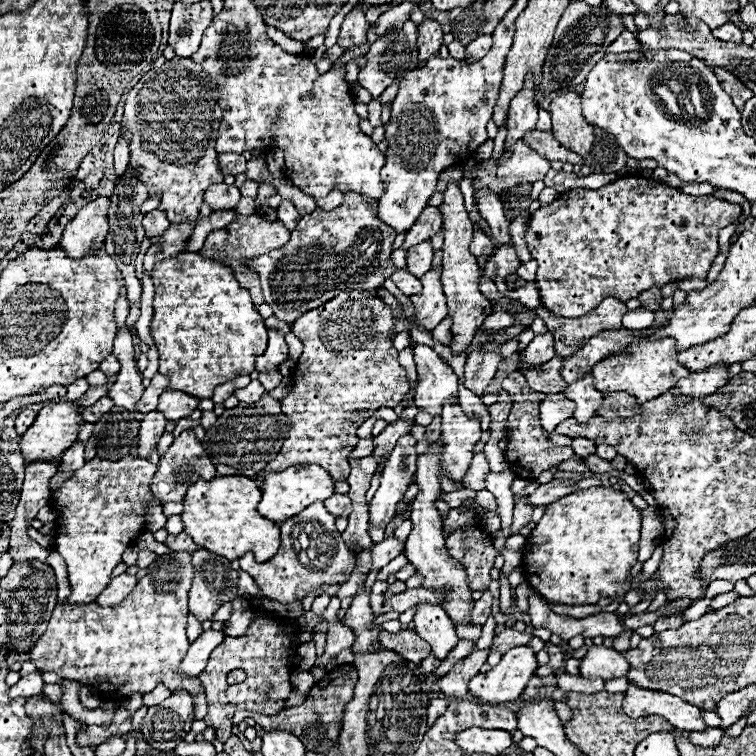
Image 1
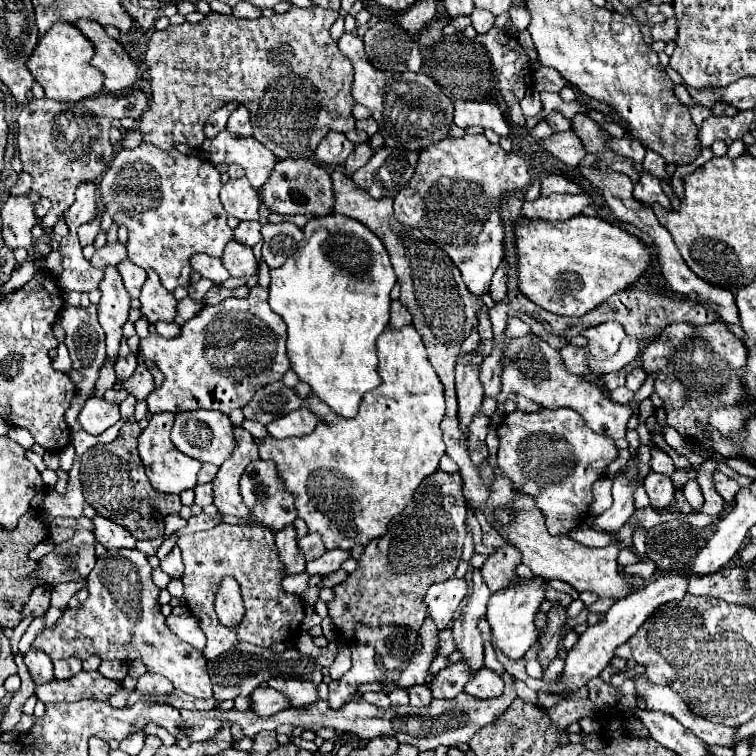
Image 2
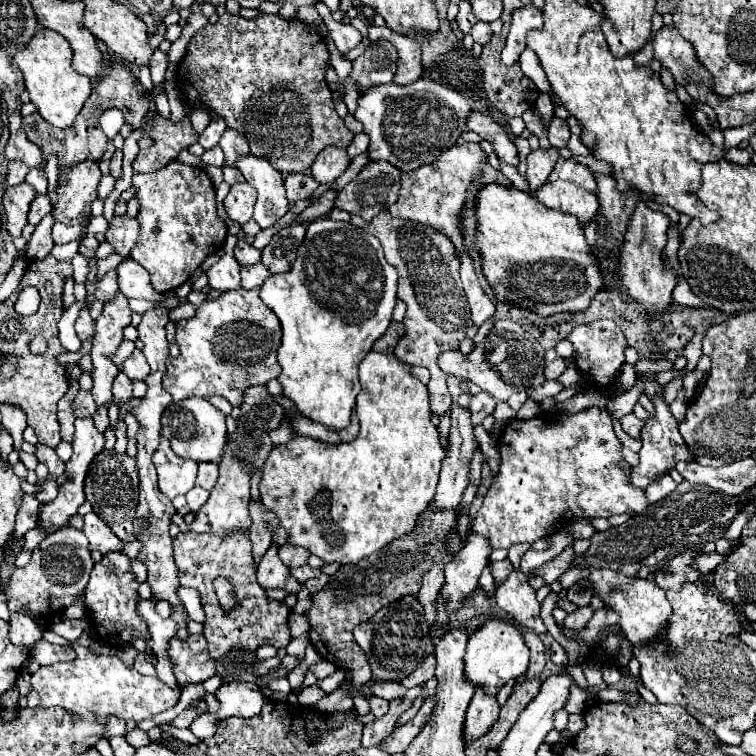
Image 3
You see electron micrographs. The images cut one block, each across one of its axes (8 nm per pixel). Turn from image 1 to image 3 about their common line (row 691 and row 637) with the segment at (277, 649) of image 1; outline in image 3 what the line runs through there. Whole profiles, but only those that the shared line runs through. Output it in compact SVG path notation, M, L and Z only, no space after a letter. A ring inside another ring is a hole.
M240 530L228 538L220 538L218 534L198 534L198 532L180 532L174 538L174 560L178 566L178 574L180 574L180 584L182 586L190 586L194 590L200 592L202 598L202 608L206 612L206 620L204 624L204 638L208 642L208 654L214 660L220 660L226 652L230 652L232 648L244 648L244 650L256 650L262 644L272 644L274 648L286 648L288 642L292 640L290 636L290 628L288 628L288 616L290 616L290 608L284 602L276 602L266 598L266 590L256 582L256 564L252 558L252 542L248 538L248 532ZM218 576L226 576L232 580L234 588L236 588L236 596L238 596L238 608L232 614L224 614L214 588L212 588L212 580Z

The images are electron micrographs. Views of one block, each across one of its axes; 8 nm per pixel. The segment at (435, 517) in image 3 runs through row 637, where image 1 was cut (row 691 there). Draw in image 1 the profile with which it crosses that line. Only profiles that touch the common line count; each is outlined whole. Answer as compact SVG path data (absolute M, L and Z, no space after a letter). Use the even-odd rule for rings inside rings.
M344 664L334 668L332 672L324 674L324 678L312 686L312 690L308 692L306 700L300 706L290 706L286 710L282 710L276 716L266 716L266 714L256 714L256 722L264 728L264 730L292 730L292 734L296 734L296 738L300 738L300 742L306 746L308 752L320 752L326 754L338 740L340 730L342 730L342 716L344 716L344 706L352 700L354 696L354 686L356 686L358 674L356 668L352 664Z

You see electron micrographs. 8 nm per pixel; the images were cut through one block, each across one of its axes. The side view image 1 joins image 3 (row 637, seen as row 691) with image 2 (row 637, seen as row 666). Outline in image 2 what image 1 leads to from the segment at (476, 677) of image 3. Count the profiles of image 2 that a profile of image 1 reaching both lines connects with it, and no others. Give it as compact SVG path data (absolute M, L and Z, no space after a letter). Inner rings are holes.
M518 578L516 586L508 586L508 590L500 590L500 594L492 594L488 600L486 620L490 624L490 632L494 636L494 646L508 656L510 660L520 660L538 641L538 630L534 626L536 612L540 610L540 602L544 600L544 580Z

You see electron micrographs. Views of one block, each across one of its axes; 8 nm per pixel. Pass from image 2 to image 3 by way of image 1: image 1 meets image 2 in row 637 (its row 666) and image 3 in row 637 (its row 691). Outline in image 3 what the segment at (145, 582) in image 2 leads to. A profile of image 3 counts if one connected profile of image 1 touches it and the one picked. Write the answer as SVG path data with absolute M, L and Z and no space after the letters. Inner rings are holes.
M108 552L100 562L94 564L90 572L88 586L84 590L84 602L90 612L94 634L102 644L108 646L130 646L136 638L150 642L150 634L144 618L140 618L136 606L140 602L138 582L132 572L132 560L124 552ZM190 634L186 640L172 638L168 642L168 658L180 688L188 684L202 684L214 676L214 660L206 652L202 634Z

